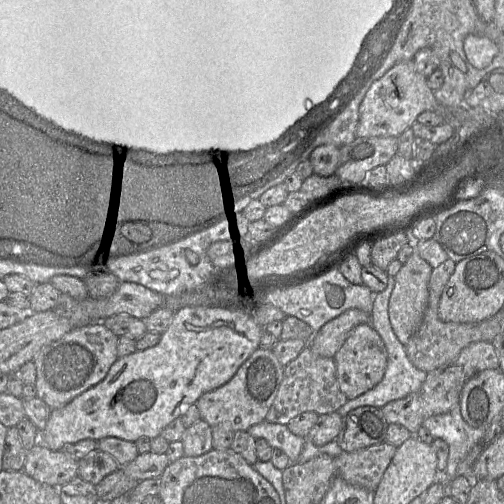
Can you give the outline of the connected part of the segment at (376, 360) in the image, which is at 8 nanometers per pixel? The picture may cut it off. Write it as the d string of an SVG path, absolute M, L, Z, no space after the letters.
M369 323L356 326L333 359L337 368L339 389L348 400L357 398L380 383L388 362L385 344L378 332Z

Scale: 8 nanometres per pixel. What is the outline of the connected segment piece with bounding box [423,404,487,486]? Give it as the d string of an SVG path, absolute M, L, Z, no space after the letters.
M455 405L449 412L434 415L423 422L423 427L435 439L444 440L449 447L447 465L438 475L436 482L447 486L455 479L458 465L466 458L470 450L483 439L486 428L474 428L462 418L460 406Z

